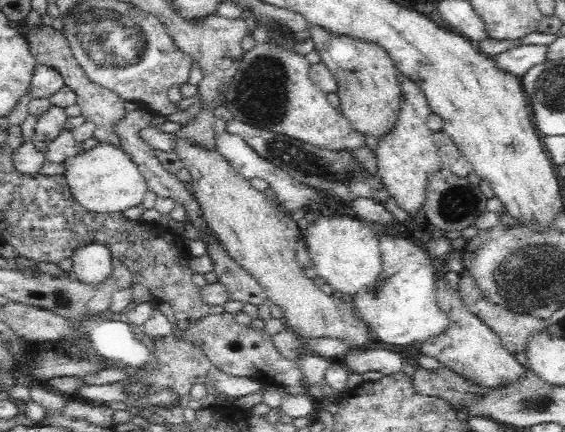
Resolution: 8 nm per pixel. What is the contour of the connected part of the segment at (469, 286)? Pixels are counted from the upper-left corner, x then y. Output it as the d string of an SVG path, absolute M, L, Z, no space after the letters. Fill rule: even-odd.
M465 269L460 272L460 281L458 283L460 296L464 301L464 304L468 307L468 310L483 320L483 323L487 324L501 339L503 347L512 354L523 353L527 348L528 337L537 330L542 330L546 327L546 320L539 319L533 315L525 315L523 312L511 311L509 308L503 308L499 304L491 303L482 294L479 289L475 277L471 275L471 272Z

